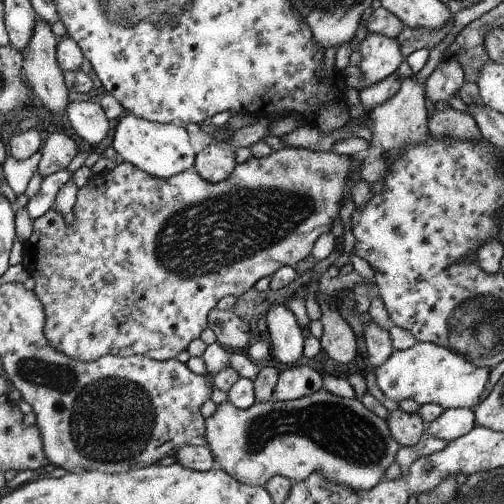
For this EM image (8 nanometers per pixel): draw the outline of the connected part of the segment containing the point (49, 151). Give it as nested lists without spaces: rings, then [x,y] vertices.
[[[66,132],[45,138],[43,147],[42,160],[36,168],[36,172],[43,175],[43,178],[66,169],[79,153],[78,144],[70,136],[66,136]]]

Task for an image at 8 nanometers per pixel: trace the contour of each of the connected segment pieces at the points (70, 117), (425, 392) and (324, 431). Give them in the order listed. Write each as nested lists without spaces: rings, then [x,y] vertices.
[[[98,99],[70,102],[65,117],[66,125],[89,144],[100,144],[114,125]]]
[[[418,341],[408,350],[394,350],[392,356],[378,368],[372,368],[372,372],[391,406],[397,407],[402,400],[414,400],[418,405],[435,403],[444,409],[474,410],[486,390],[492,369],[472,366],[448,348]]]
[[[323,389],[294,401],[256,401],[248,410],[240,410],[229,401],[224,402],[206,420],[207,446],[211,448],[217,466],[236,482],[252,487],[265,487],[275,476],[286,477],[293,483],[304,482],[312,474],[323,474],[328,482],[351,487],[358,494],[366,493],[375,489],[384,479],[387,469],[396,462],[397,452],[401,448],[392,438],[385,420],[367,410],[360,400],[335,396]]]

